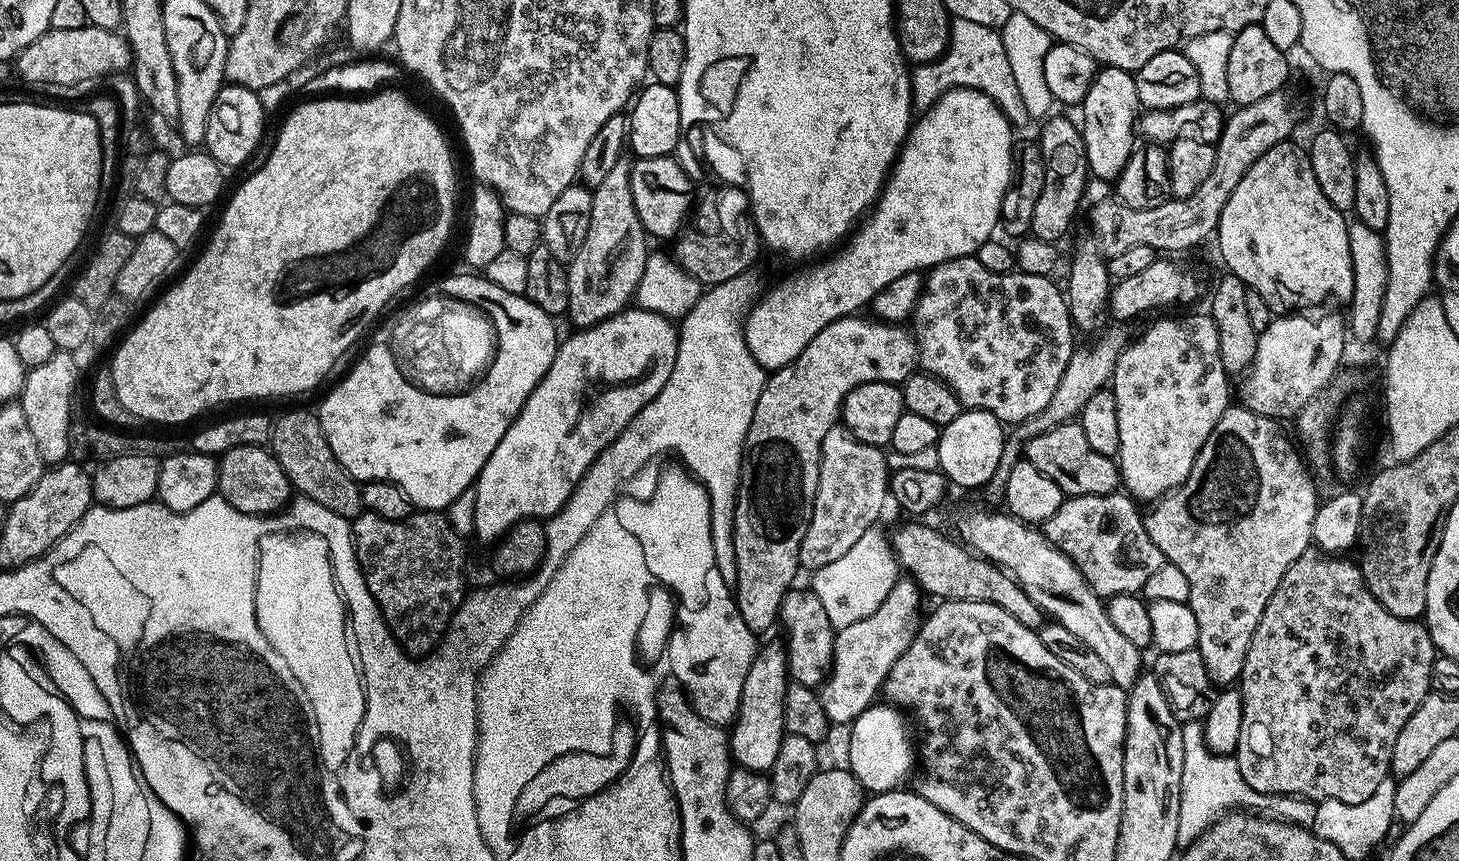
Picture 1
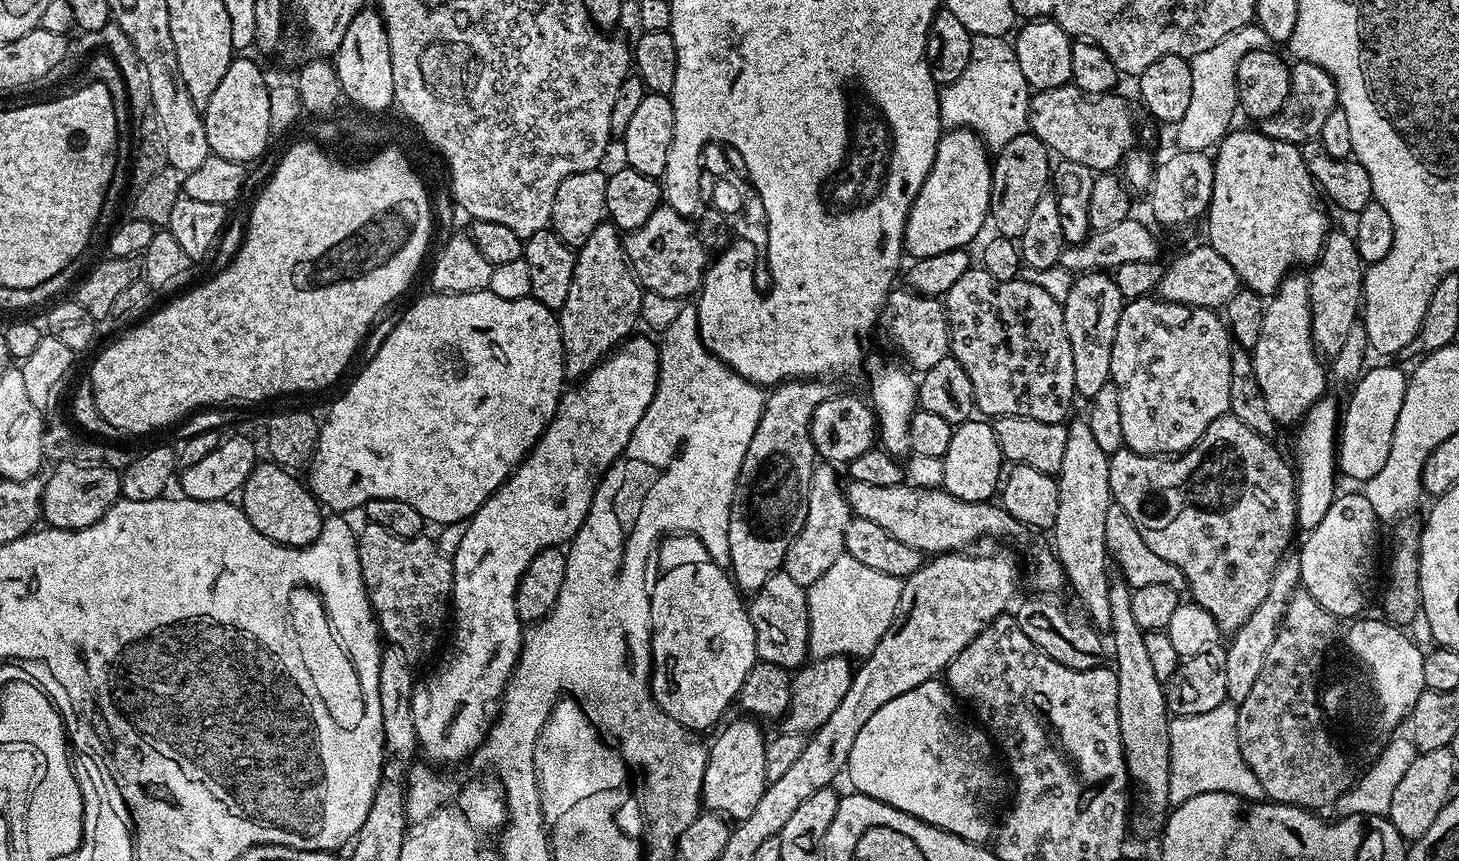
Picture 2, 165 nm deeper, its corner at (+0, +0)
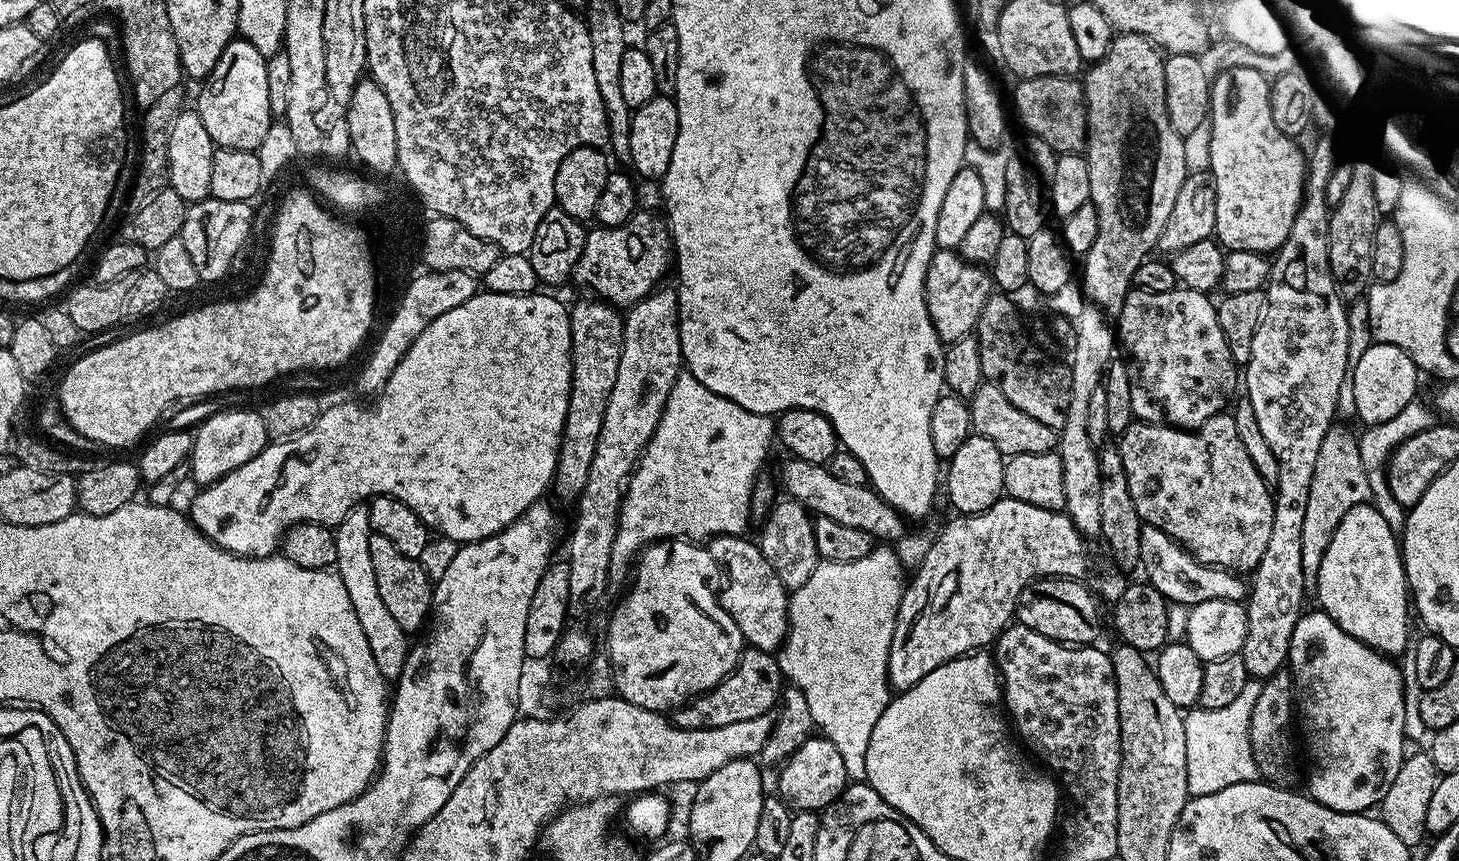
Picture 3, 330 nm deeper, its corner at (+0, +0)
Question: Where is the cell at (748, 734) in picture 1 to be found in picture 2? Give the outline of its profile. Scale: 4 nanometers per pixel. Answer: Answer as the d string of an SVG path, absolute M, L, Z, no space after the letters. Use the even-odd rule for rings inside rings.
M744 719L746 720L736 720L733 724L725 723L715 733L715 735L717 734L716 741L708 748L708 765L704 775L703 807L709 812L720 813L721 816L732 822L750 818L754 806L758 806L758 798L762 798L765 788L770 783L766 778L766 735L764 736L763 730L756 725L759 723L755 719Z

